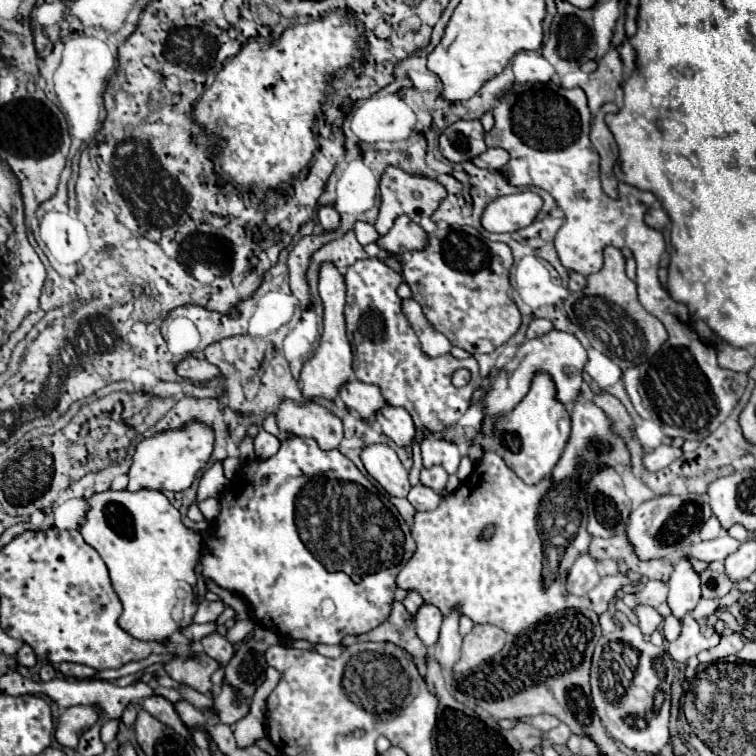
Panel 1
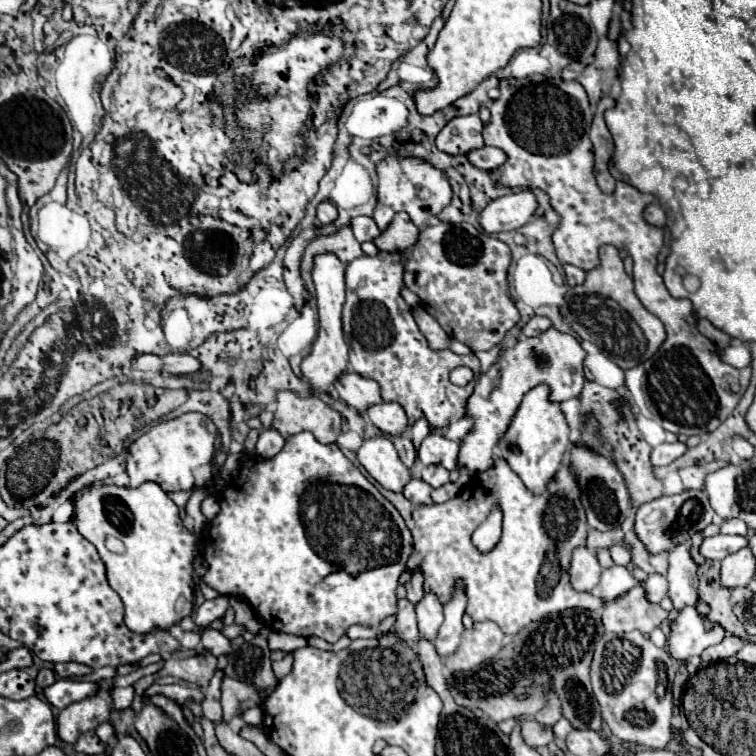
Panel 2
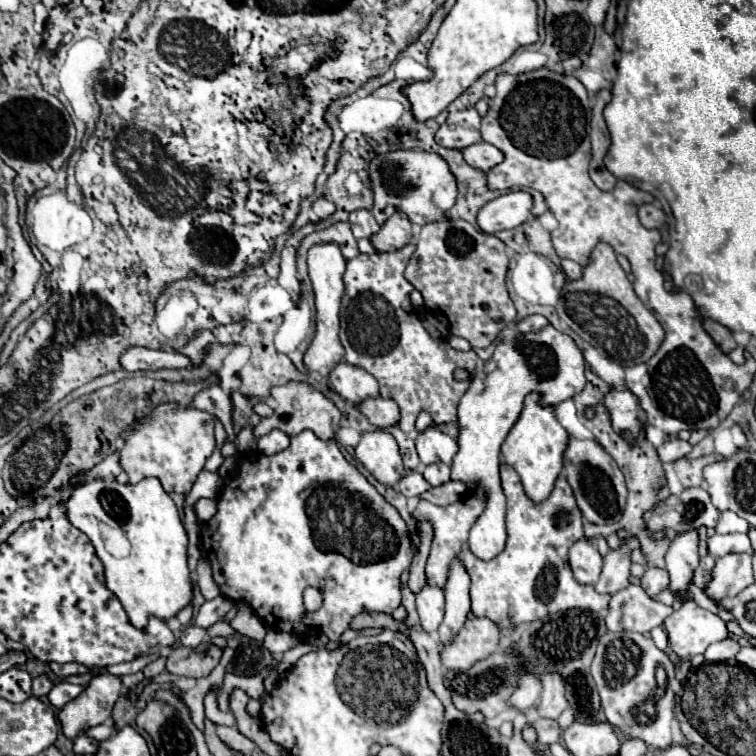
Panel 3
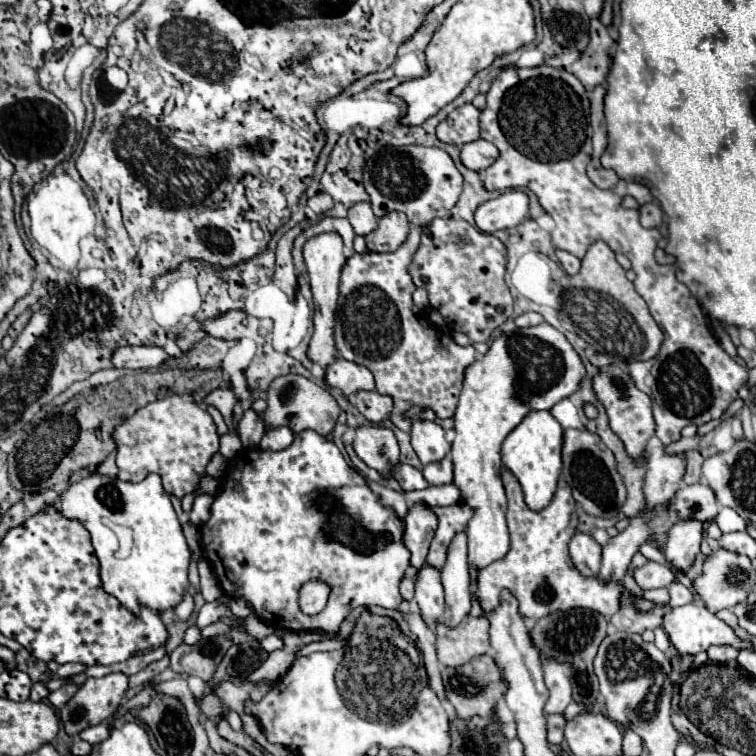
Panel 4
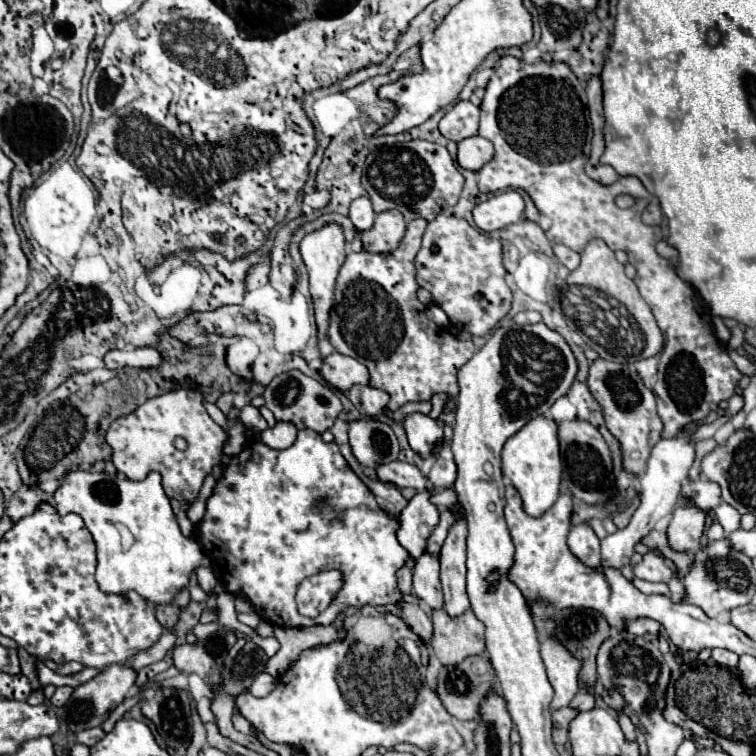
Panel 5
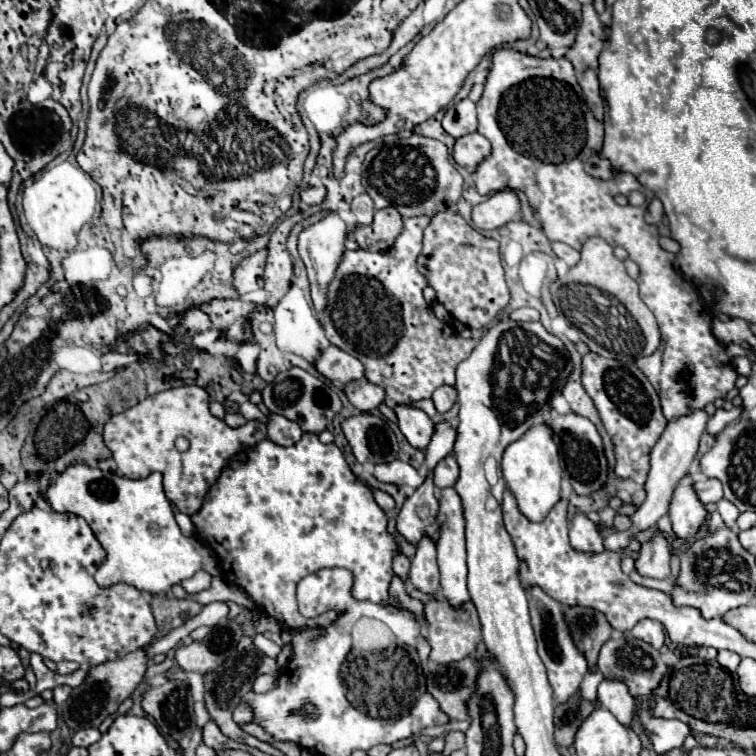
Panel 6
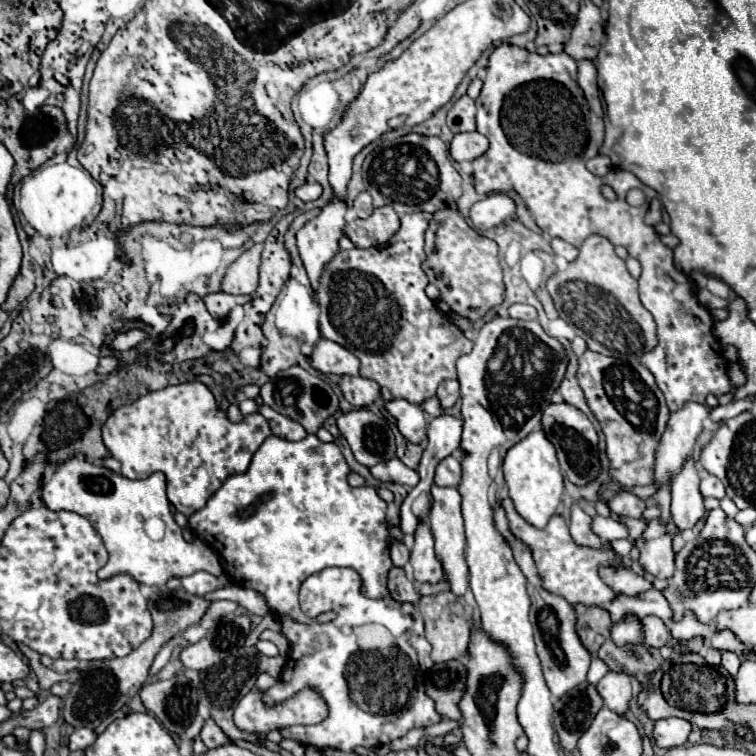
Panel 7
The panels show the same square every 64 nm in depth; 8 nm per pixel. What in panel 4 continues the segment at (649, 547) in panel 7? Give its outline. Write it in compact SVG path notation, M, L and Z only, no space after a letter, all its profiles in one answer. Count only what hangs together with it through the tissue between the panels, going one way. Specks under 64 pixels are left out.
M648 562L642 568L636 568L634 580L642 590L652 590L652 588L668 588L674 582L674 574L668 566L658 564L658 562Z

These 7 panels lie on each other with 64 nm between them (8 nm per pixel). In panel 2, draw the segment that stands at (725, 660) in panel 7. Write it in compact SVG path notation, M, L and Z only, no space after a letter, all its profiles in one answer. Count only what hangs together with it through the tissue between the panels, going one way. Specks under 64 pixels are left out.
M726 634L720 644L706 648L700 658L706 663L714 663L716 660L726 660L726 658L734 656L742 646L744 646L744 640L742 638L732 636L732 634Z

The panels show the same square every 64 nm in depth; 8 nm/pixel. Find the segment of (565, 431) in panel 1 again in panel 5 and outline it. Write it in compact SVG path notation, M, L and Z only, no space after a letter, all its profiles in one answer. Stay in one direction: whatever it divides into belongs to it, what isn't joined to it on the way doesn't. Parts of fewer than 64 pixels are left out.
M536 416L514 436L510 436L502 450L502 472L520 492L524 510L530 516L542 516L556 502L560 492L562 460L558 444L558 424L552 418Z

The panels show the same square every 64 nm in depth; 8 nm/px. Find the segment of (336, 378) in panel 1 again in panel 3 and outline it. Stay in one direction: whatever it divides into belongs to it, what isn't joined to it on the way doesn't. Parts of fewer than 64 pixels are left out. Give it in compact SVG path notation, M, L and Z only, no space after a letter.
M318 244L312 246L308 252L308 272L310 272L310 280L314 286L314 294L316 294L316 336L304 356L304 366L308 372L318 372L324 380L328 380L328 374L332 372L334 366L338 366L340 362L344 362L344 348L340 344L338 338L338 330L340 330L340 302L342 302L342 294L344 294L344 276L346 270L346 260L338 248L338 244Z

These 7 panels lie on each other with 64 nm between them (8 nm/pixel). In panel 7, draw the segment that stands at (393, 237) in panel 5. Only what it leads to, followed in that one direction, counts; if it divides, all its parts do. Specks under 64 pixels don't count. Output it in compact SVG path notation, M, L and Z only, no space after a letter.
M392 206L376 208L368 220L354 220L346 224L344 234L358 248L376 248L386 246L388 240L398 232L400 218Z

